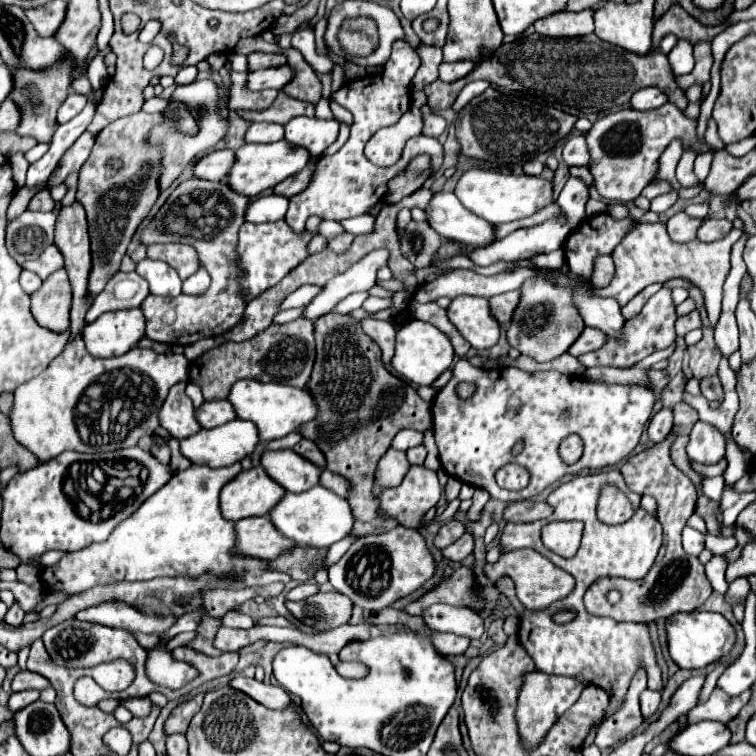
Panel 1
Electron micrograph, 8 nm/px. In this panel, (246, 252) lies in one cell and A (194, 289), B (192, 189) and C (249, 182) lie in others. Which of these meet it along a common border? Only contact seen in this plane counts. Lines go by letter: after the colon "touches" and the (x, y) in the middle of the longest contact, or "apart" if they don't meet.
A: apart
B: touches (240, 263)
C: apart

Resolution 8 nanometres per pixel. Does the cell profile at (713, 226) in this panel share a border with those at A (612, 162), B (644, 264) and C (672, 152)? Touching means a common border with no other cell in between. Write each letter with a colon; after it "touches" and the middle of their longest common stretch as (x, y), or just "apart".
A: apart
B: touches (714, 240)
C: apart

